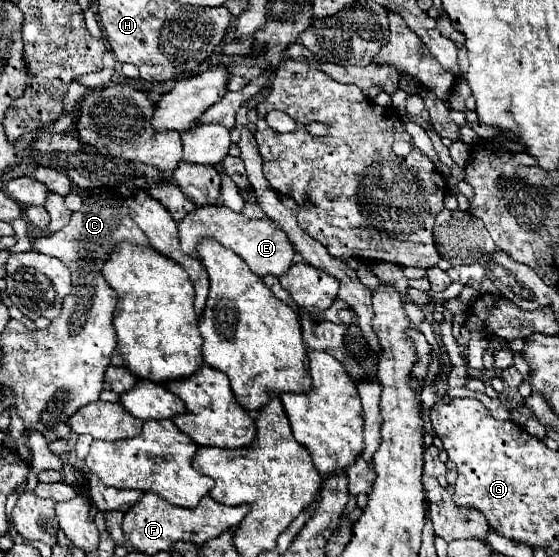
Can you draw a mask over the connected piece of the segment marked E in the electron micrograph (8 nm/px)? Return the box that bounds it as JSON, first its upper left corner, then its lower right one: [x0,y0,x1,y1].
[179,205,295,277]

